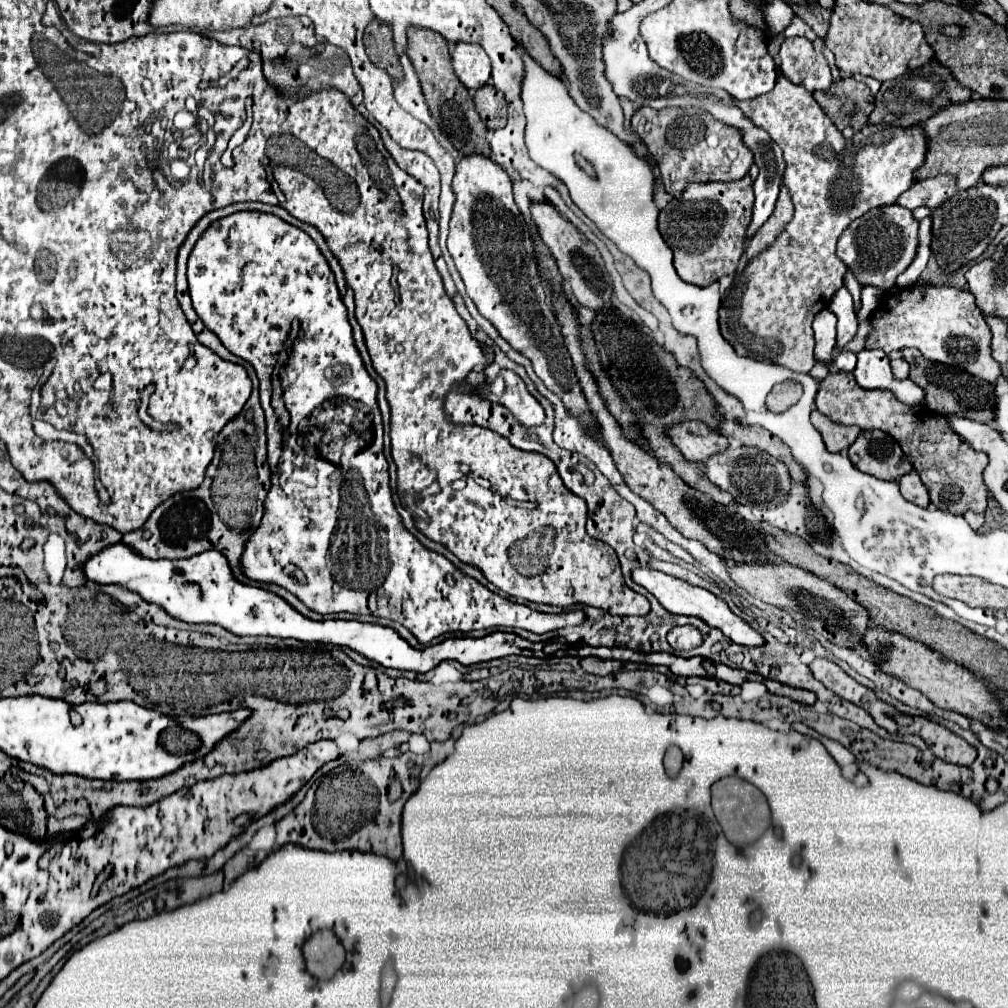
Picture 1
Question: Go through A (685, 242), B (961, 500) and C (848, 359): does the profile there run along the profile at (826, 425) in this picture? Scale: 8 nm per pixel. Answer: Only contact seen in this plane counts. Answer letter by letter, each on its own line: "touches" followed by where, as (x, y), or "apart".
A: apart
B: touches (834, 421)
C: apart

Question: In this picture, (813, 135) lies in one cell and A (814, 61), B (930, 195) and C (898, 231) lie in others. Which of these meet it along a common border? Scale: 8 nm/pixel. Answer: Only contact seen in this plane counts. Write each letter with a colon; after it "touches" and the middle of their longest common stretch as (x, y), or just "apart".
A: touches (797, 84)
B: touches (905, 190)
C: touches (848, 227)

